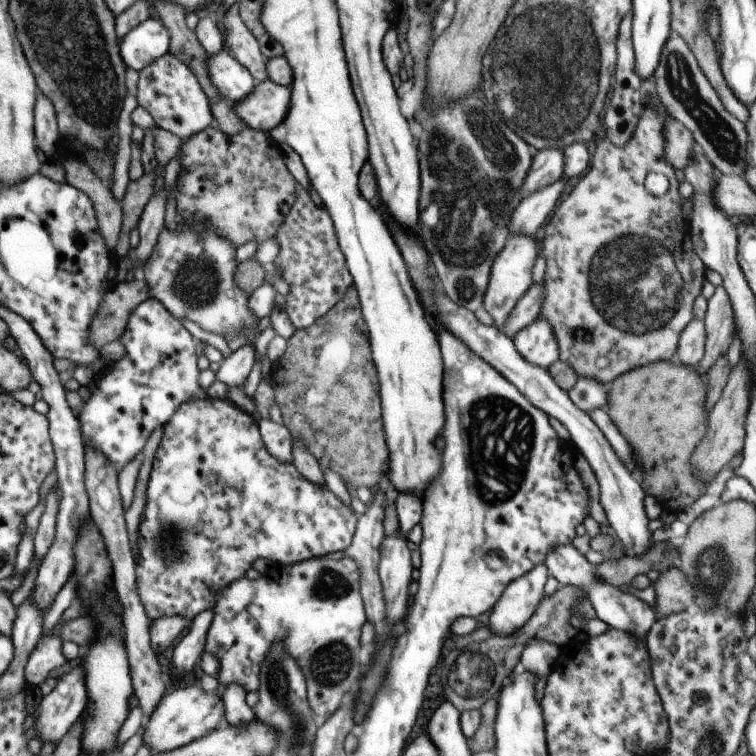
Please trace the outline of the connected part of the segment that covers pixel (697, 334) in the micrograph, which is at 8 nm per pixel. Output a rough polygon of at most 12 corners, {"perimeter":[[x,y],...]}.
{"perimeter":[[705,321],[684,328],[676,361],[696,368],[705,353]]}

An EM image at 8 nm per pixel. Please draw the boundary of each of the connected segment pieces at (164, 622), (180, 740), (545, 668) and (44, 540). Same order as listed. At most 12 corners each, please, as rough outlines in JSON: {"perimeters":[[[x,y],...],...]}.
{"perimeters":[[[162,616],[150,626],[156,656],[165,654],[183,635],[188,618]],[[201,685],[169,689],[140,728],[158,752],[188,746],[225,716]],[[530,640],[520,668],[538,678],[552,672],[557,645]],[[56,483],[46,494],[46,510],[34,537],[34,560],[42,562],[55,537],[58,512]]]}

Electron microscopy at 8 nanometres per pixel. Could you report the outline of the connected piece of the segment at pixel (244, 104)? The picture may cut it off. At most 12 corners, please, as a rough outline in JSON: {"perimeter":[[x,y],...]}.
{"perimeter":[[270,79],[232,110],[267,133],[290,110],[290,87]]}

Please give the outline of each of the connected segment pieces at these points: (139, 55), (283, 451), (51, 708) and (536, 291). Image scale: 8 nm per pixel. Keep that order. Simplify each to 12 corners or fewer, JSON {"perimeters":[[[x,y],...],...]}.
{"perimeters":[[[152,15],[124,36],[123,59],[140,72],[168,53],[171,34]],[[257,422],[266,450],[292,464],[293,438],[284,425]],[[82,668],[57,678],[42,697],[33,726],[58,744],[88,704]],[[543,283],[530,285],[504,322],[513,339],[540,314]]]}

